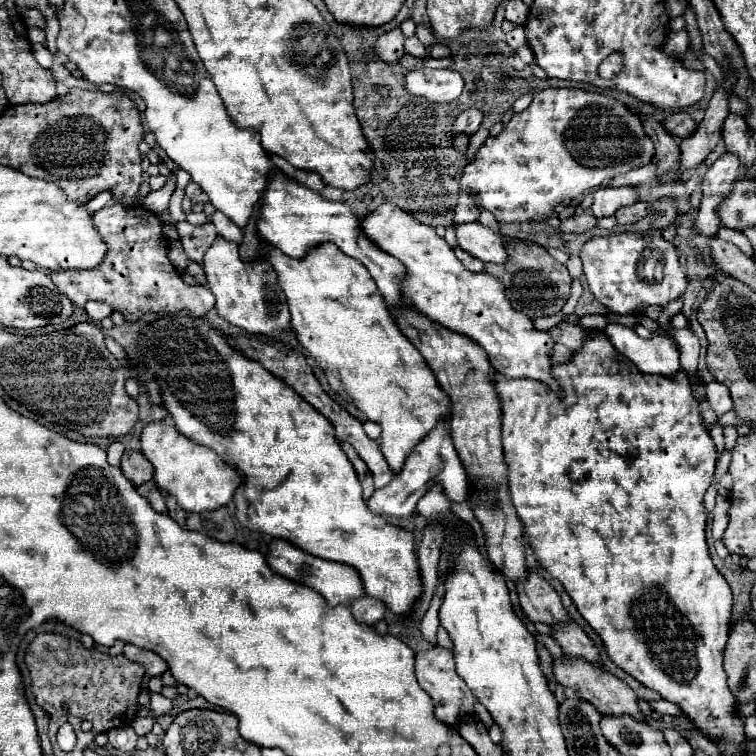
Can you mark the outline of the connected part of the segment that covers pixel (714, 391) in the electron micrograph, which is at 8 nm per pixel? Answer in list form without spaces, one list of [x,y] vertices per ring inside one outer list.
[[[720,382],[706,384],[706,394],[708,394],[708,402],[718,418],[734,408],[732,400],[730,400],[730,392],[724,384],[720,384]]]

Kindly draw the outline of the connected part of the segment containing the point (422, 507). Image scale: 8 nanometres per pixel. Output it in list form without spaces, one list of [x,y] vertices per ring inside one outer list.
[[[432,488],[420,502],[418,502],[418,512],[424,518],[434,518],[436,514],[450,514],[450,500],[442,496],[440,488]]]

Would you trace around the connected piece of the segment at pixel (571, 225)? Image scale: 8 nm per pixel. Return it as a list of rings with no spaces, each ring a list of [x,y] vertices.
[[[582,212],[582,214],[576,214],[568,220],[564,220],[560,224],[560,232],[586,232],[590,228],[596,226],[596,218],[588,212]]]

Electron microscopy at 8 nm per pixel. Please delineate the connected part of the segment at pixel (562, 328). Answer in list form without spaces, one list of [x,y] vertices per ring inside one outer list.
[[[564,322],[564,324],[556,326],[556,328],[550,328],[548,332],[556,340],[556,344],[564,344],[572,352],[576,352],[576,350],[582,348],[580,346],[584,342],[582,336],[586,334],[586,330],[582,326],[574,326],[574,324],[568,324],[568,322]]]

